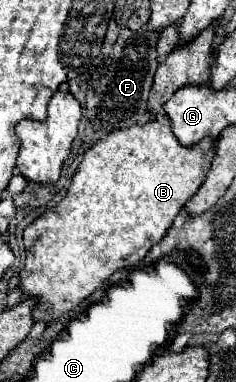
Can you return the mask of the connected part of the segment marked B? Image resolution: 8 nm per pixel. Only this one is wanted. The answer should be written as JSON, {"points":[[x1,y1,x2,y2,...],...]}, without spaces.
{"points":[[163,116,143,126,115,130,91,146,65,198,23,232,27,260,17,288,25,298,37,302,33,308,35,322,59,320,119,268,135,268,203,184,215,156,215,144,215,140,207,140,207,144,183,148]]}

